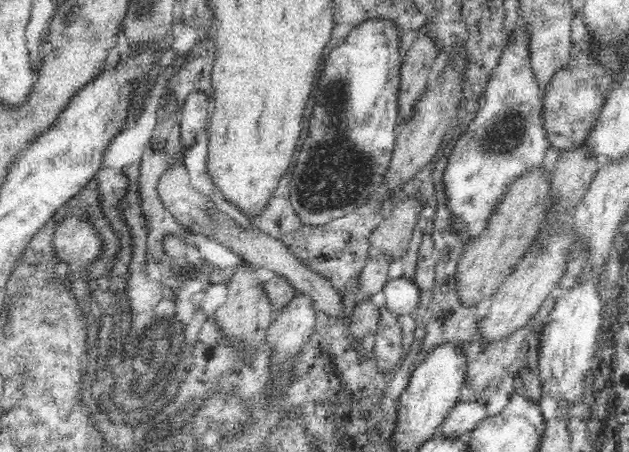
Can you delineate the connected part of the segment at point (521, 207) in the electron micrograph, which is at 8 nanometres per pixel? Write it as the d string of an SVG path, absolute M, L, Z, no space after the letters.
M541 165L529 168L528 171L524 171L524 175L517 176L492 209L492 215L488 217L488 225L484 227L484 231L468 241L465 252L457 261L454 274L455 290L464 306L470 308L486 296L495 296L496 291L520 261L520 256L524 255L528 245L534 242L534 237L540 231L541 221L553 202L550 195L552 176L553 170L548 171L548 167Z

